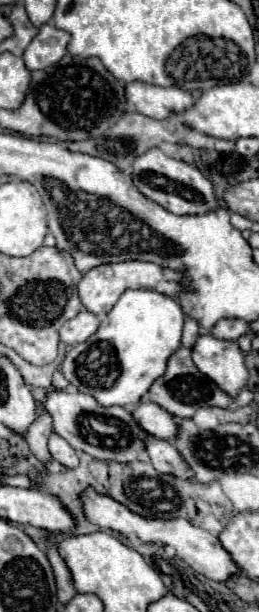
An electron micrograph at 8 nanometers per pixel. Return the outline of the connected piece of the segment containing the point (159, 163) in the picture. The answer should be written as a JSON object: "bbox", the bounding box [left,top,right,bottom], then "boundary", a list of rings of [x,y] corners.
{"bbox":[132,146,220,214],"boundary":[[[154,146],[154,150],[146,150],[146,154],[140,154],[138,158],[134,158],[132,182],[146,198],[154,200],[162,208],[170,210],[172,214],[204,214],[204,212],[218,208],[218,204],[220,204],[214,196],[212,182],[208,178],[204,178],[196,166],[190,166],[182,160],[168,158],[158,146]]]}

